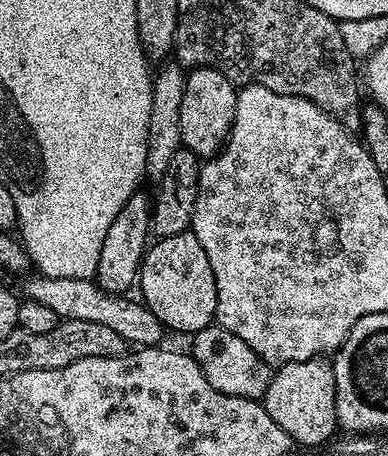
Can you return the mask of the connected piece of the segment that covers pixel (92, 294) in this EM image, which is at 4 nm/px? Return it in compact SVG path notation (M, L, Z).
M45 275L35 278L25 281L23 294L42 305L50 305L50 309L54 309L54 313L58 313L62 321L73 319L106 325L107 328L114 329L118 336L124 339L125 344L135 345L137 348L155 347L165 342L165 327L158 321L158 317L154 317L154 313L150 313L150 309L145 307L143 302L135 298L132 300L128 299L132 297L125 297L120 293L103 291L92 279L46 277Z

